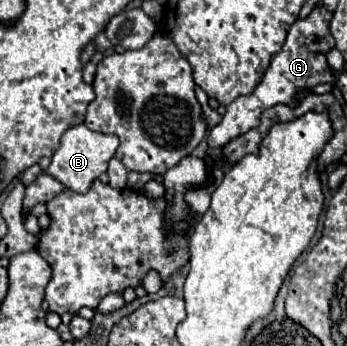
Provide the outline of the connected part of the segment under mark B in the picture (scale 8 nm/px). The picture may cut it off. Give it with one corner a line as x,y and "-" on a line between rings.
84,124
70,128
60,142
60,148
56,150
56,154
52,156
52,162
46,170
46,174
50,174
52,178
56,178
58,182
62,182
66,188
74,190
74,192
86,192
92,182
106,172
110,158
114,156
118,148
118,138
112,134
102,134
102,132
94,132
90,128
86,128

